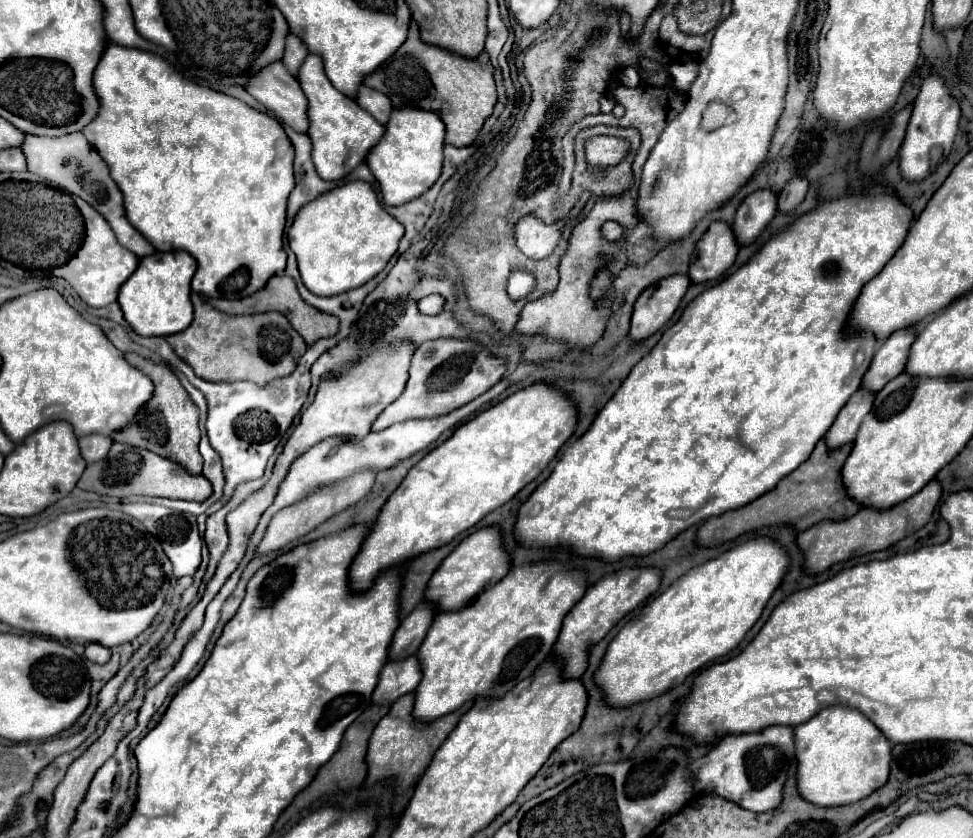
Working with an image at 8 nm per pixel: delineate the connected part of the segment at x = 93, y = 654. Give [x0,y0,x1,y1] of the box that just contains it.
[86,644,110,664]

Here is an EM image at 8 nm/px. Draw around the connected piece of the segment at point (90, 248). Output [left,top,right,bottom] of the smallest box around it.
[54,198,138,308]

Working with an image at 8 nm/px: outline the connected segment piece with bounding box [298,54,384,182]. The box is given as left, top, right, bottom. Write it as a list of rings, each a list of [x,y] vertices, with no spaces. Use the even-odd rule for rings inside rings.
[[[308,54],[306,62],[302,64],[298,72],[298,82],[310,102],[308,116],[310,116],[310,128],[308,136],[312,140],[312,160],[316,166],[316,172],[322,180],[328,182],[338,182],[346,178],[356,166],[360,166],[370,150],[382,140],[384,136],[384,126],[376,122],[374,116],[366,114],[354,100],[338,92],[332,82],[328,80],[322,60],[316,54]]]

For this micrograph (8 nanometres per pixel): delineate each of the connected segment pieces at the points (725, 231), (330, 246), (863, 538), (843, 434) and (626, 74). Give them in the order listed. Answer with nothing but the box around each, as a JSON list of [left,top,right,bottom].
[[688,222,738,282],[288,182,404,296],[798,478,942,572],[826,388,876,448],[619,67,641,88]]

